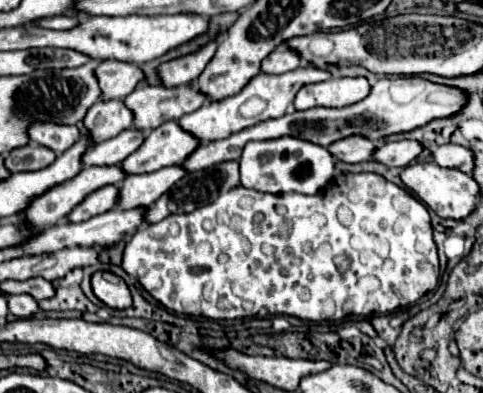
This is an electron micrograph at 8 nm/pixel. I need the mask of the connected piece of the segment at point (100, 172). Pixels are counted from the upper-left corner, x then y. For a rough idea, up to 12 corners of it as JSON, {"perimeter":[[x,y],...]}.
{"perimeter":[[90,166],[20,214],[32,228],[66,222],[90,192],[122,184],[122,166]]}

